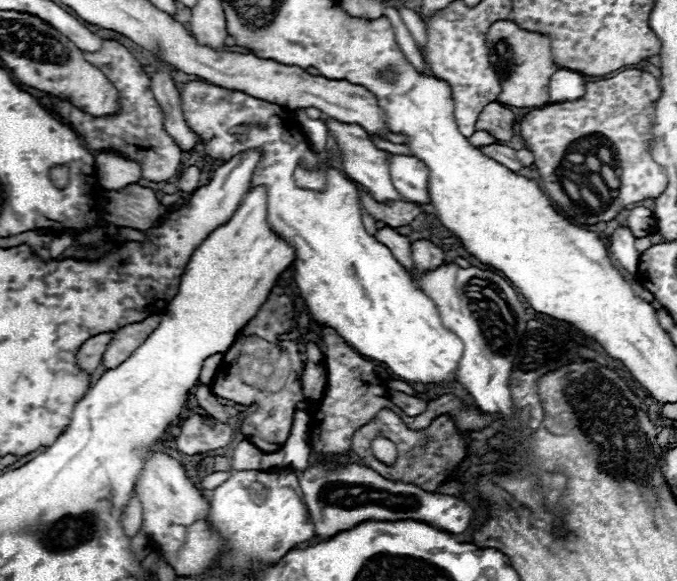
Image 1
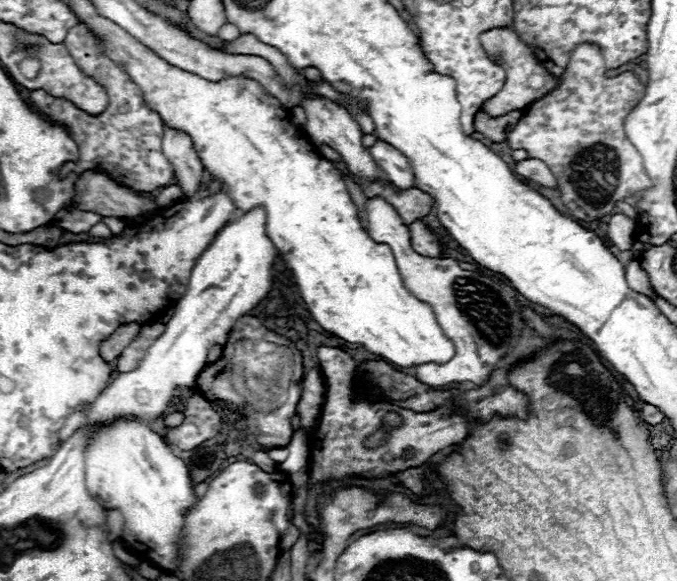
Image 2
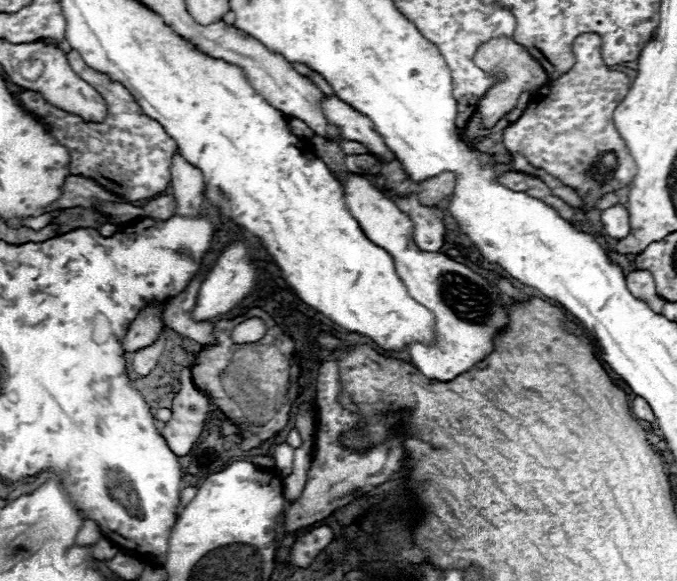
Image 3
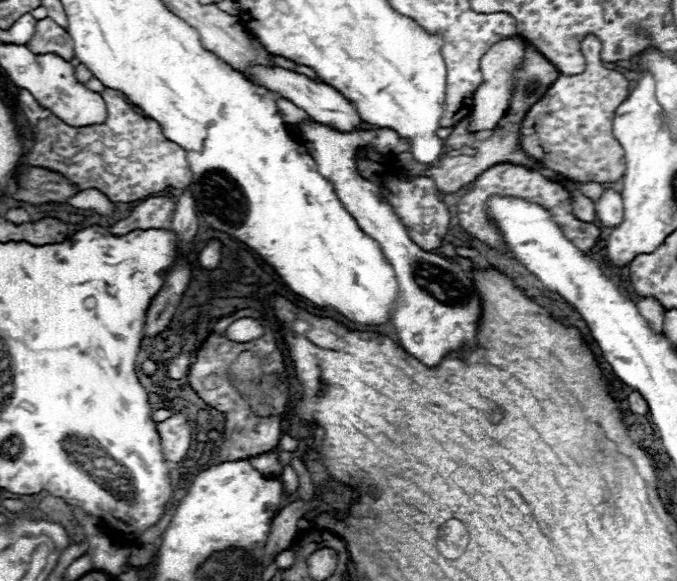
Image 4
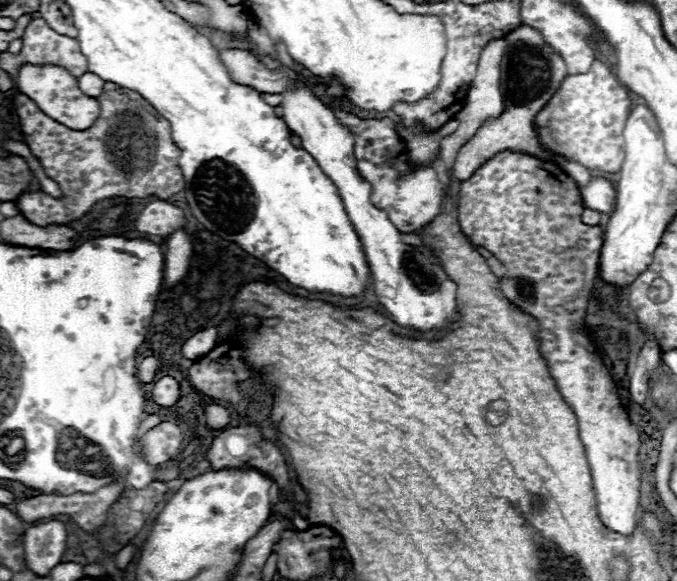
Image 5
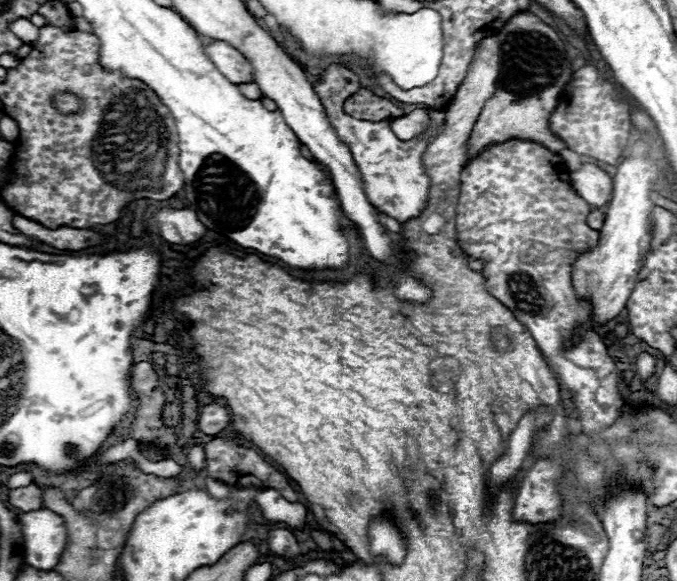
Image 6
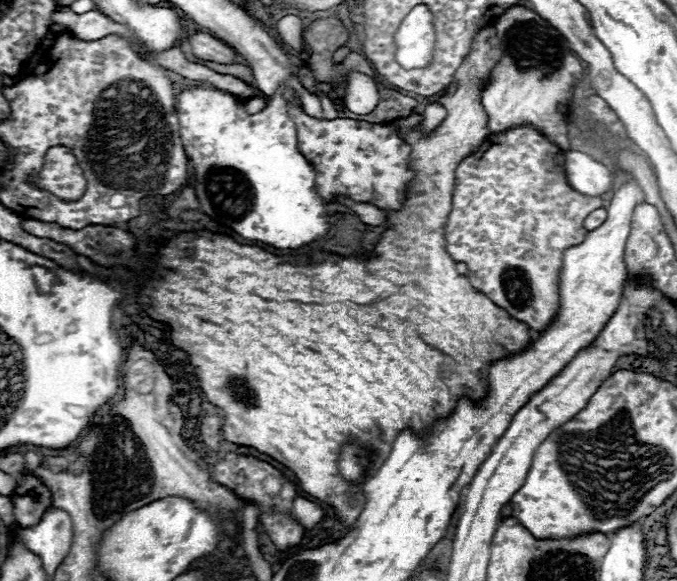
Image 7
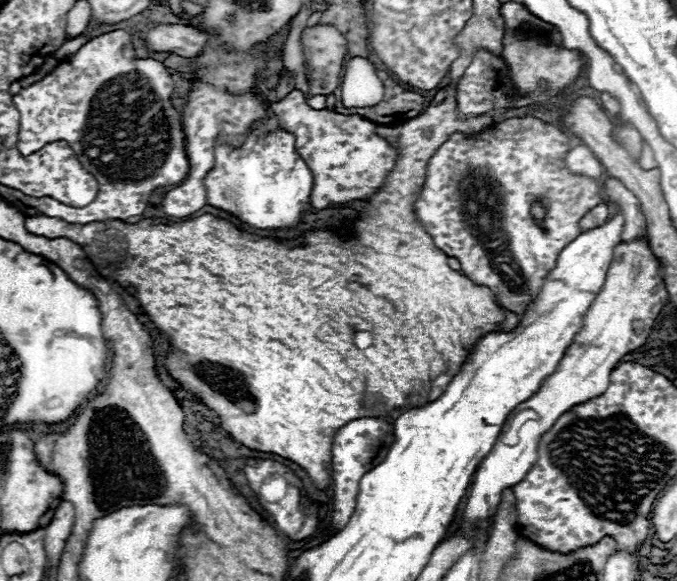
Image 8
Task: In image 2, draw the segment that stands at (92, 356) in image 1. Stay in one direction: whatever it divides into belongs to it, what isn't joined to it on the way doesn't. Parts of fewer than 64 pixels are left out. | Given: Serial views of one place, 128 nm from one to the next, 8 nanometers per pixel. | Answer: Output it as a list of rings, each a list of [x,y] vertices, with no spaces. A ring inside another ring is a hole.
[[[130,322],[130,324],[122,324],[106,342],[102,342],[100,346],[100,354],[106,362],[114,362],[114,358],[118,358],[122,354],[122,350],[140,334],[142,330],[142,322]]]

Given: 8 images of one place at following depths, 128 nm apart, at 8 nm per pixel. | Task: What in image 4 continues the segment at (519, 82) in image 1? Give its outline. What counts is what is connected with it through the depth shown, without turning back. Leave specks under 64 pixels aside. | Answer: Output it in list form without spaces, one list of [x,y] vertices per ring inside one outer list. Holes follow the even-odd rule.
[[[520,38],[500,40],[498,44],[492,44],[490,50],[482,56],[482,60],[480,60],[482,84],[474,92],[474,104],[472,104],[472,112],[470,112],[472,120],[470,120],[470,126],[468,126],[470,132],[494,128],[502,120],[502,116],[508,112],[512,90],[514,90],[514,80],[512,80],[514,70],[522,62],[522,56],[524,56],[524,44],[522,44]]]

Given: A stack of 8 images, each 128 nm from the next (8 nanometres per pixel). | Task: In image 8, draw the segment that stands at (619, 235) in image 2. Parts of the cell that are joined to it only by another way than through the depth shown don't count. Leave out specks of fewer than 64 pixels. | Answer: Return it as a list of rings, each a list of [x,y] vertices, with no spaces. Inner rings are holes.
[[[578,144],[578,146],[570,148],[566,154],[566,164],[572,172],[586,174],[586,176],[596,178],[596,180],[604,174],[602,164],[596,160],[596,156],[590,152],[590,148],[586,144]]]

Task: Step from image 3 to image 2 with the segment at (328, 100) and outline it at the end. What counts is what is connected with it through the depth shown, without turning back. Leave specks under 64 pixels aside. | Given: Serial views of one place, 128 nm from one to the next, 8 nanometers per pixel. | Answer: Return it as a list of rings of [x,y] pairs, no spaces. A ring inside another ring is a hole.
[[[376,140],[370,146],[370,156],[374,158],[374,162],[384,170],[386,178],[400,190],[406,188],[414,188],[414,172],[408,164],[408,158],[398,152],[394,146],[386,144],[384,140]]]

